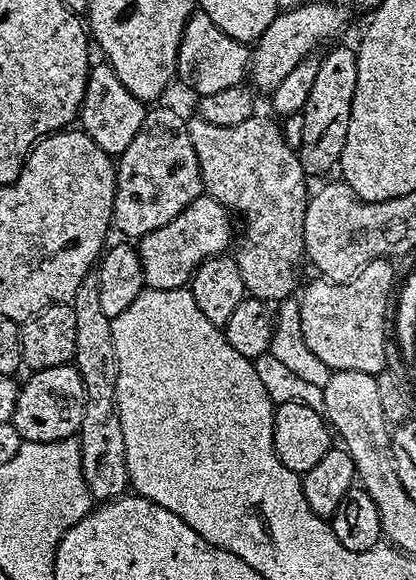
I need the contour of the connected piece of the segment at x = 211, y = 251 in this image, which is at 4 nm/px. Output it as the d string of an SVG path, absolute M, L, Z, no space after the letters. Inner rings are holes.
M202 194L175 221L167 221L161 229L147 233L136 244L137 256L143 265L146 287L155 289L179 289L192 280L203 261L226 254L235 239L231 212L210 195ZM230 219L230 220L229 220ZM233 239L233 240L232 240ZM229 242L230 247L229 247Z

